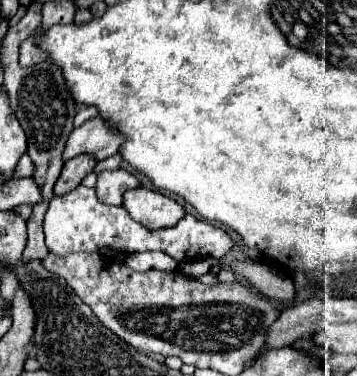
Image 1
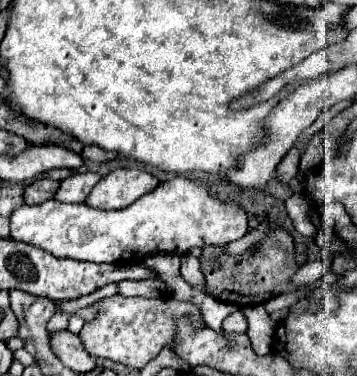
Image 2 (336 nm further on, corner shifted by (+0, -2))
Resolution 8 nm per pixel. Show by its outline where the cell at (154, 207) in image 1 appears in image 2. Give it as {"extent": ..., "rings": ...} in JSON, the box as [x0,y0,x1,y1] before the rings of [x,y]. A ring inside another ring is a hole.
{"extent":[86,170,158,210],"rings":[[[114,170],[92,188],[86,202],[100,210],[122,210],[134,204],[140,196],[156,190],[158,184],[158,178],[146,170]]]}

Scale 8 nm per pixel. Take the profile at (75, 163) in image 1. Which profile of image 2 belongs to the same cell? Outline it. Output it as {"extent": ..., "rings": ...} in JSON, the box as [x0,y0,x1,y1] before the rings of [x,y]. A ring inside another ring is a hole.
{"extent":[24,178,60,206],"rings":[[[42,178],[42,180],[34,180],[34,184],[30,184],[26,190],[24,190],[24,202],[28,206],[34,206],[34,204],[42,204],[46,200],[50,200],[60,188],[60,182],[56,180],[50,180],[50,178]]]}

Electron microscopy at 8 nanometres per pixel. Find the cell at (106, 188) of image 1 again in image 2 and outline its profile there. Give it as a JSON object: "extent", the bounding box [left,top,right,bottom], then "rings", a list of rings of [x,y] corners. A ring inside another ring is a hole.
{"extent":[54,172,102,202],"rings":[[[96,172],[70,176],[70,178],[62,180],[54,198],[60,202],[84,202],[88,198],[88,192],[100,182],[100,178],[102,176]]]}

